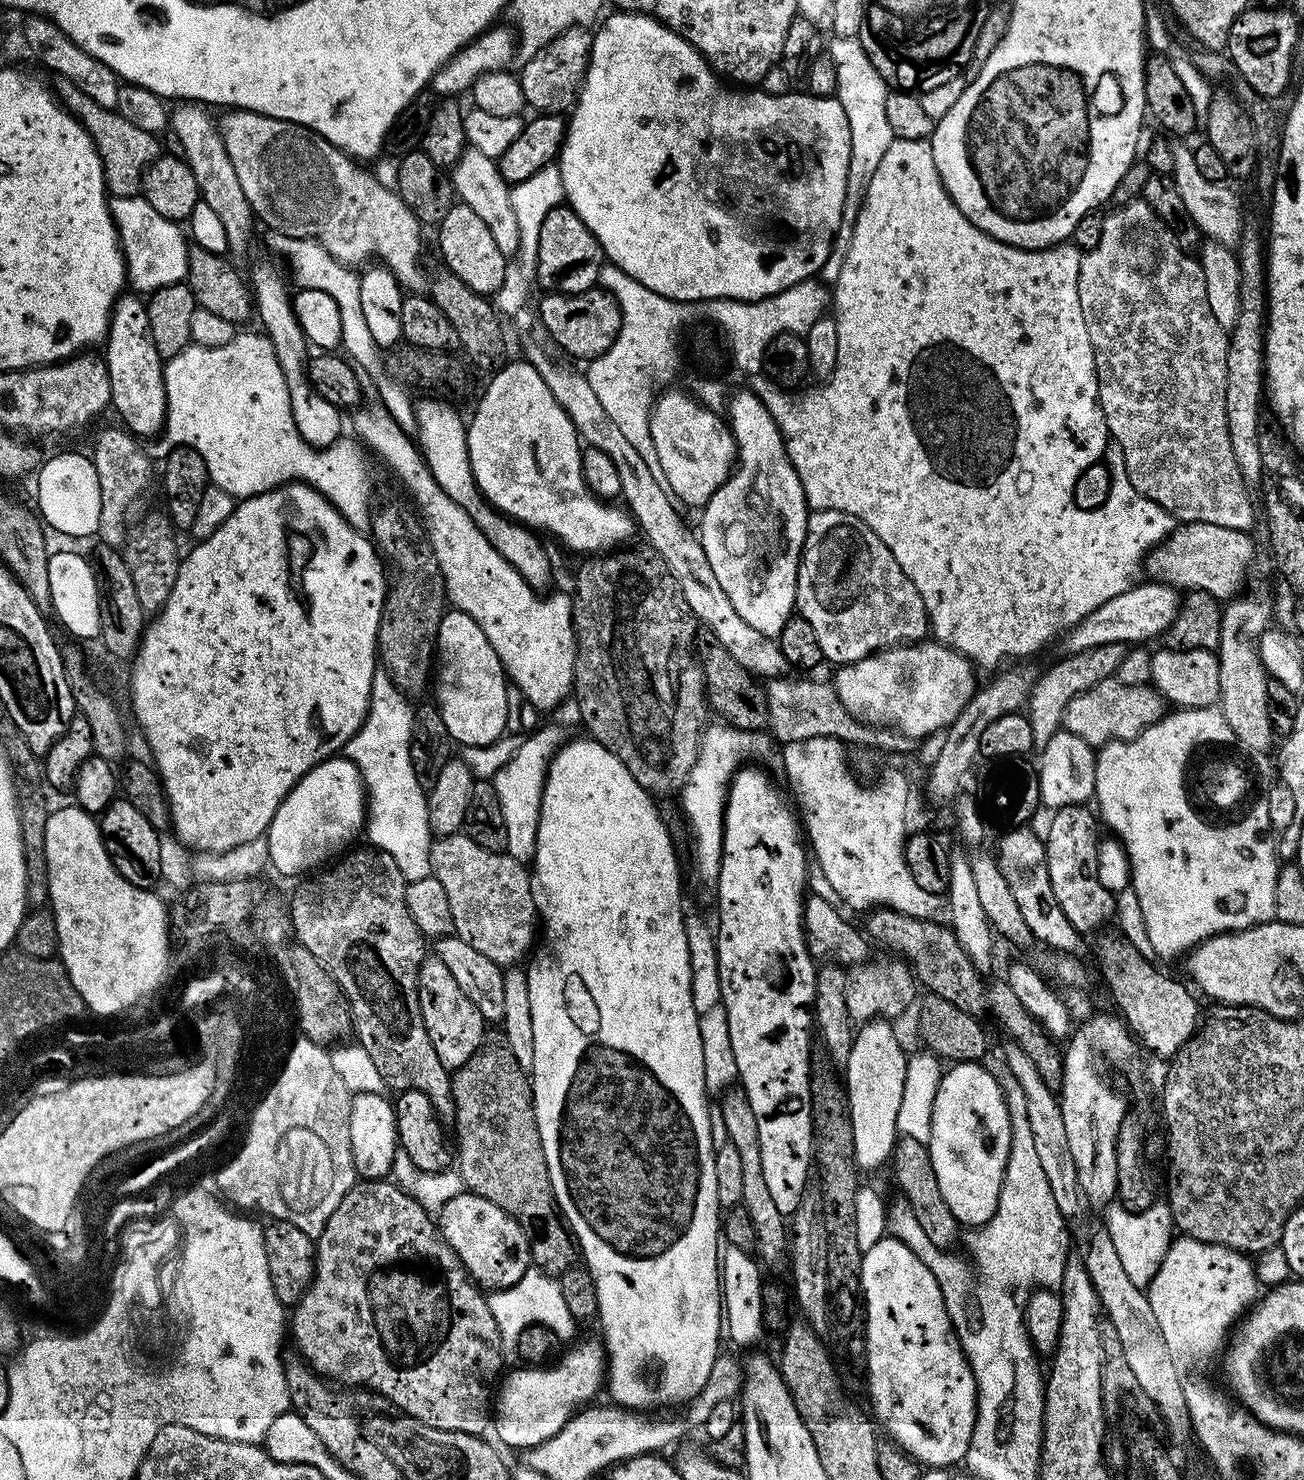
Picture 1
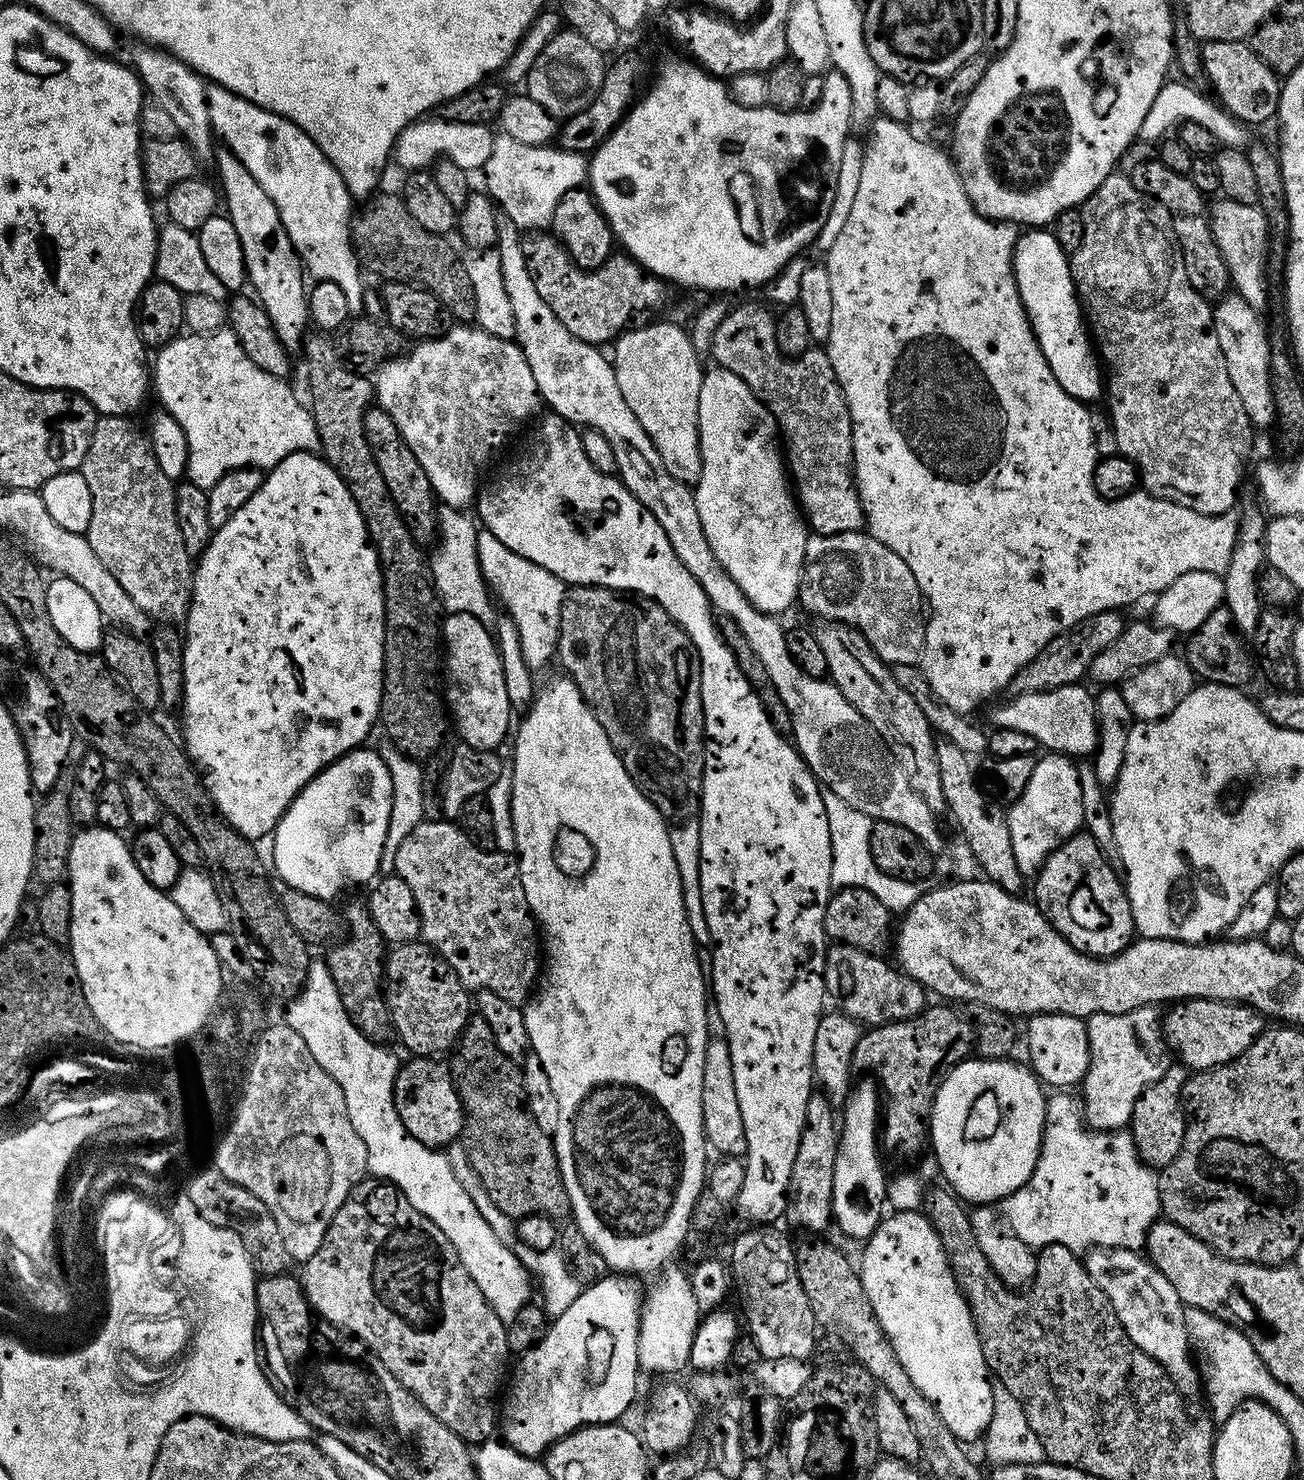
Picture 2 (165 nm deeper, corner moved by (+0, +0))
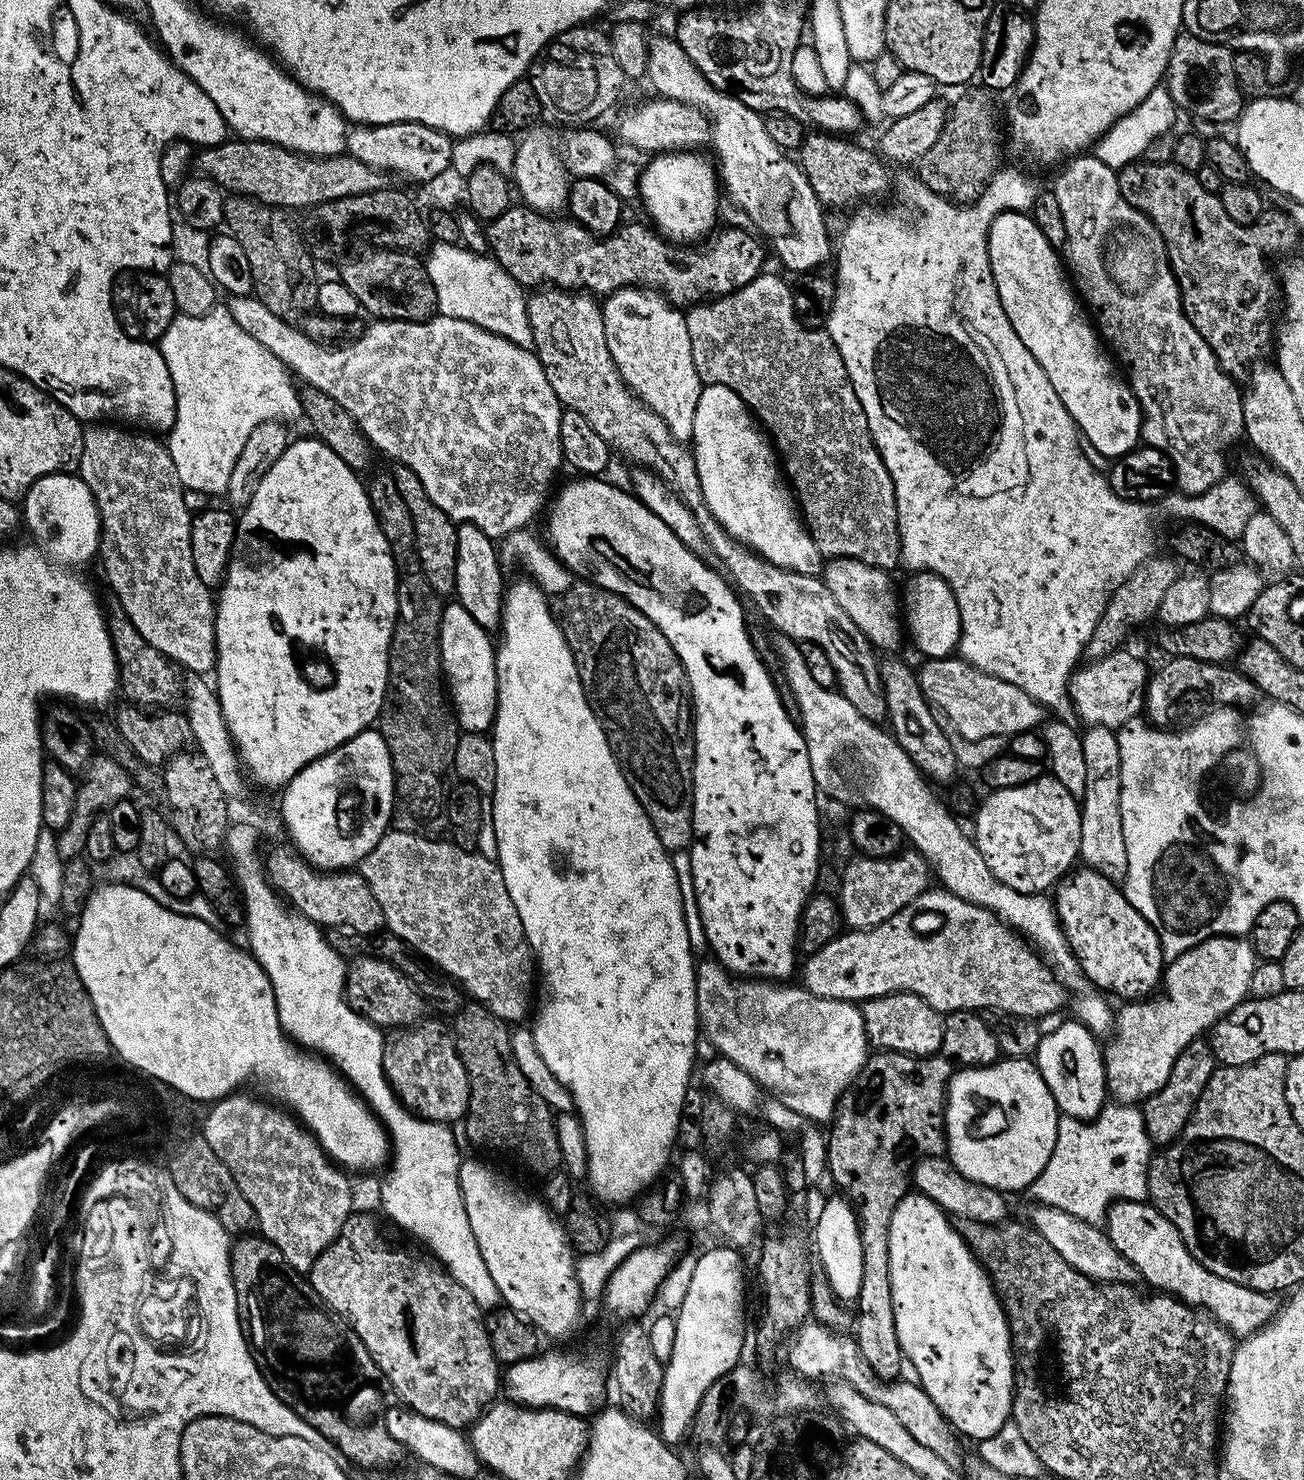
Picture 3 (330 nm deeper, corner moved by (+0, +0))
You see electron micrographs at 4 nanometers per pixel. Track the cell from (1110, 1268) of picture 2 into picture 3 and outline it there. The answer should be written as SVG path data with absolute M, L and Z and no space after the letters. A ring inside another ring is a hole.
M1033 1207L1031 1227L1036 1229L1074 1270L1086 1274L1097 1282L1115 1282L1118 1284L1132 1284L1137 1279L1138 1273L1129 1260L1122 1258L1118 1250L1110 1242L1107 1231L1103 1227L1091 1224L1090 1221L1075 1217L1074 1214L1064 1213L1056 1207Z

